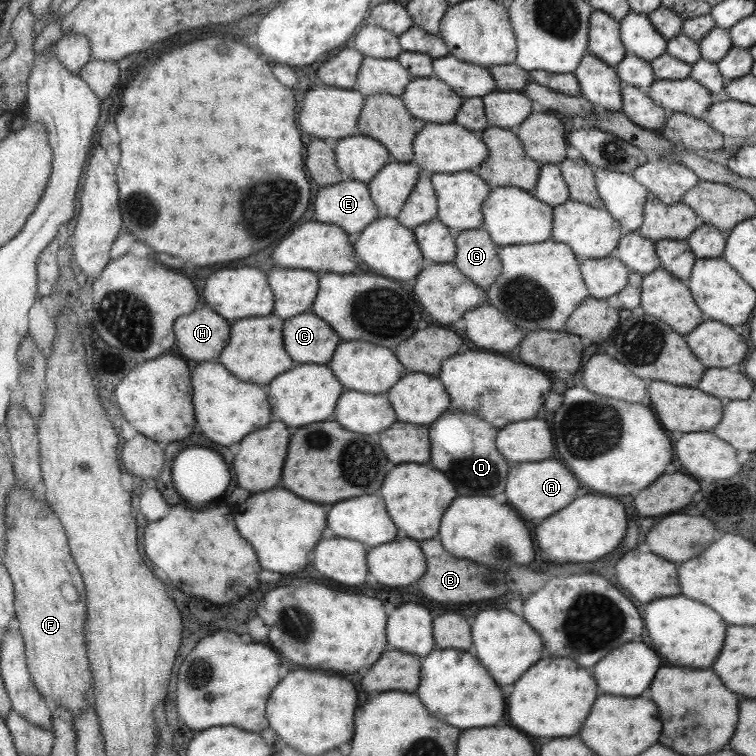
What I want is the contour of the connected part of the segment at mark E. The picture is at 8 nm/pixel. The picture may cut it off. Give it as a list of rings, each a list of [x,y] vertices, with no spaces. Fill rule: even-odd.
[[[344,178],[341,182],[332,185],[319,186],[319,194],[313,202],[313,212],[315,212],[315,220],[341,227],[351,244],[359,238],[360,232],[365,226],[379,218],[377,207],[370,197],[367,183],[349,178]]]

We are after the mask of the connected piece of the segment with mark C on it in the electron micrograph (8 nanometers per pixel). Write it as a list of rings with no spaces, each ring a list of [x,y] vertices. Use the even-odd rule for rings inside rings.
[[[310,312],[285,319],[282,333],[285,352],[301,364],[327,364],[341,341],[329,323]]]

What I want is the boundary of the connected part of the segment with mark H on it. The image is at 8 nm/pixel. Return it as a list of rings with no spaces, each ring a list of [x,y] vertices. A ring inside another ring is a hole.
[[[199,308],[175,320],[175,344],[180,356],[189,360],[213,360],[218,358],[229,340],[230,322],[215,314],[211,308]]]

